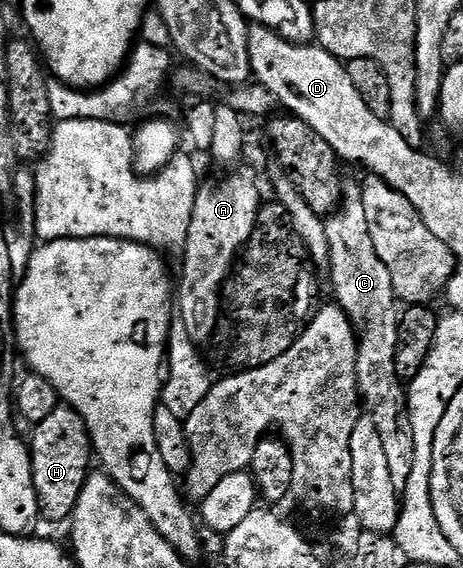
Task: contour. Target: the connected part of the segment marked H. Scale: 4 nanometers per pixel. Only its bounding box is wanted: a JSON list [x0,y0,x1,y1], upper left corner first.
[31,406,94,524]

